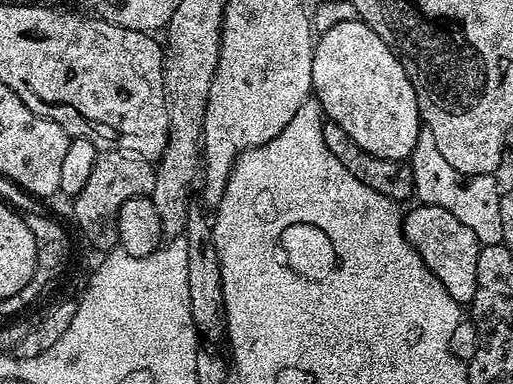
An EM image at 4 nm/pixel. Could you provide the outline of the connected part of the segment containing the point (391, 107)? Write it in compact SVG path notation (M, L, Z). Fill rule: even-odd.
M355 20L336 24L336 28L328 28L313 43L314 59L312 60L312 94L322 107L322 113L329 121L340 124L344 132L355 144L372 156L393 162L406 162L410 153L416 148L418 131L423 129L422 120L418 117L418 101L412 88L412 80L408 80L408 72L400 64L400 60L368 28L365 22Z

